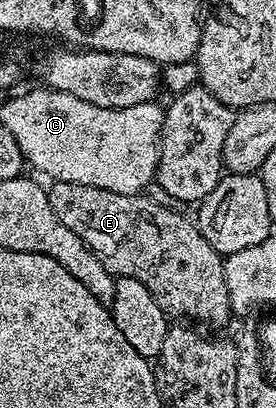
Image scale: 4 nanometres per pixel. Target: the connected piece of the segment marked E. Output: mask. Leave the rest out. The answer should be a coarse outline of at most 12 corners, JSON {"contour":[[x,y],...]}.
{"contour":[[53,181],[56,218],[170,318],[232,320],[223,256],[153,195]]}

